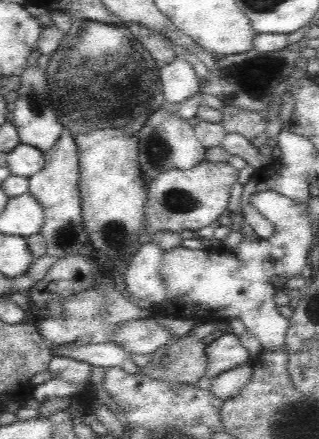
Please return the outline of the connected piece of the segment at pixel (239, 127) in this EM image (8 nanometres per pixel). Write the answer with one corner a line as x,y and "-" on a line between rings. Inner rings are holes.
234,106
223,107
221,122
226,133
239,133
251,142
265,131
267,123
260,114

